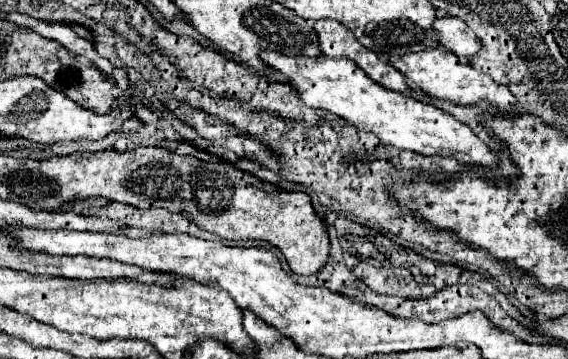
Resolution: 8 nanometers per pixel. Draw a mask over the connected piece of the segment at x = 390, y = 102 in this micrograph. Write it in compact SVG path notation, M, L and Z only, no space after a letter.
M260 52L260 58L272 70L284 74L286 82L298 92L300 100L310 108L328 110L348 124L376 134L382 142L402 150L412 150L424 156L452 156L468 166L490 166L496 168L498 156L462 122L444 114L442 110L422 104L408 94L386 90L370 80L350 58L306 58L306 56L284 56L280 52Z

